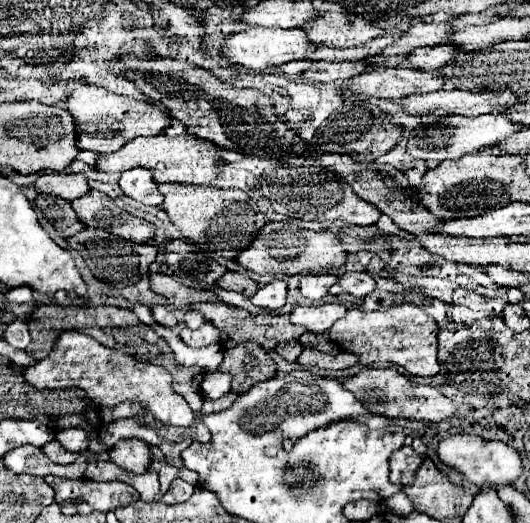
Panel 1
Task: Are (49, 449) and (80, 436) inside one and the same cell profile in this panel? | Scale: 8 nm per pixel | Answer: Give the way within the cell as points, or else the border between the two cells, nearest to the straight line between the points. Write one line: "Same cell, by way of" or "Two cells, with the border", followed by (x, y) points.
Two cells, with the border (55, 439), (59, 440), (64, 445), (64, 448), (66, 448), (66, 450), (71, 450), (72, 452), (87, 451)

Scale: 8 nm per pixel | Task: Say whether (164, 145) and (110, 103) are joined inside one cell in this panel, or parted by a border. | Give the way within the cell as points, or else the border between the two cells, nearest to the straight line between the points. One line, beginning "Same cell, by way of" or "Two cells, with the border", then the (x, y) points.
Two cells, with the border (100, 154), (115, 152), (122, 148), (124, 144), (135, 140), (137, 137), (157, 136), (164, 133)

